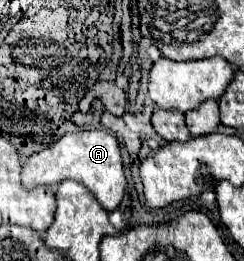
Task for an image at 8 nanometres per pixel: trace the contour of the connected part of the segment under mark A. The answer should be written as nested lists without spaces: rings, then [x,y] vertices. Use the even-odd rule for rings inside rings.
[[[105,129],[67,133],[57,143],[31,155],[23,167],[23,187],[27,189],[35,189],[39,185],[57,185],[65,179],[83,183],[107,211],[115,211],[123,201],[127,187],[117,137]]]

